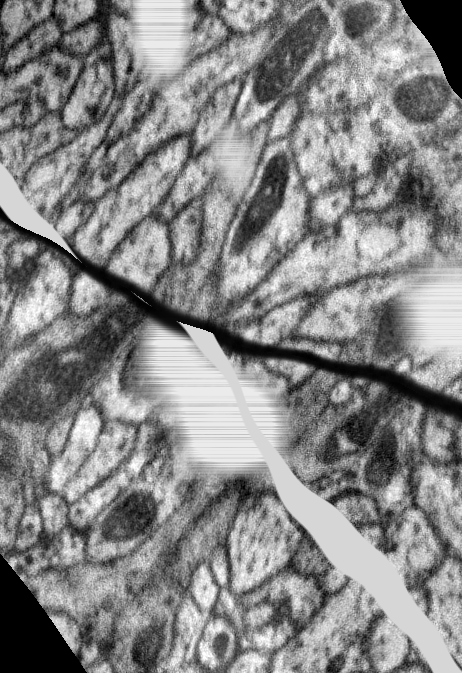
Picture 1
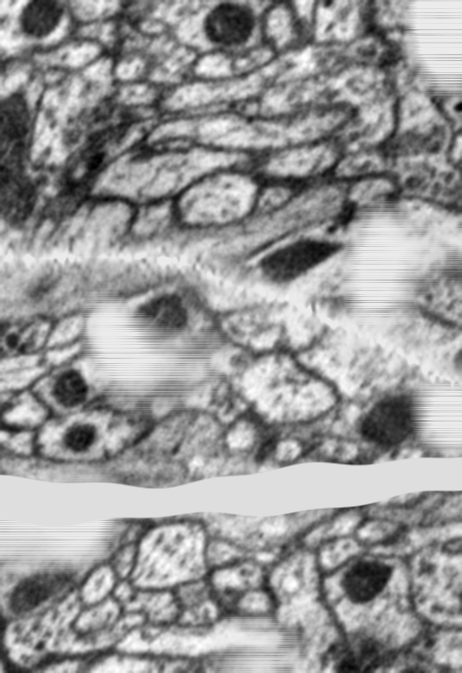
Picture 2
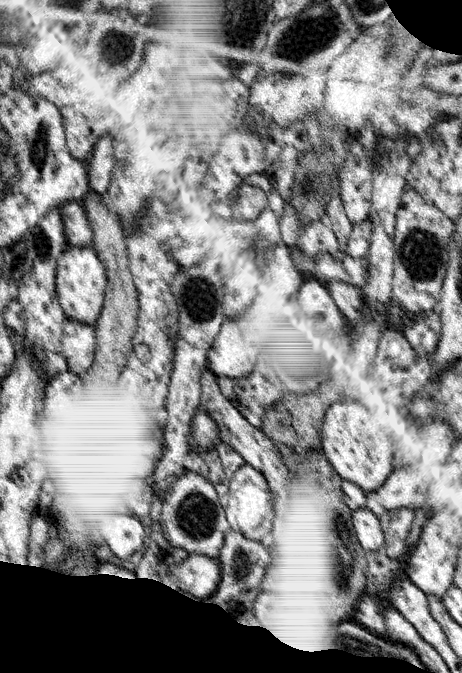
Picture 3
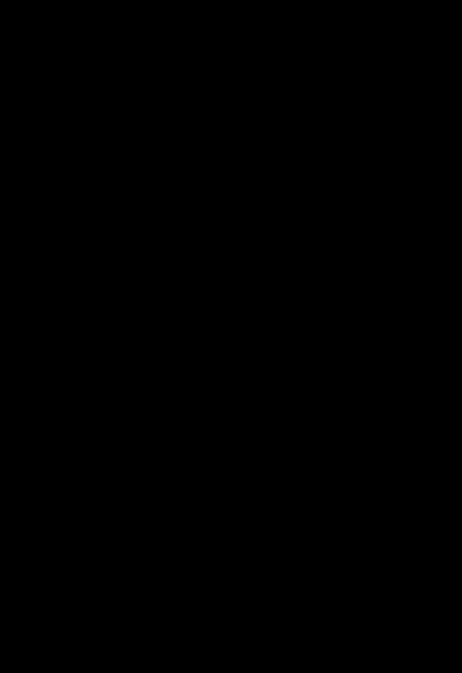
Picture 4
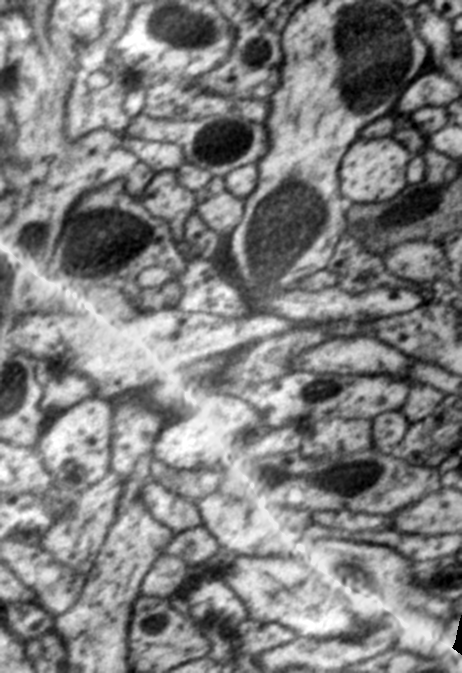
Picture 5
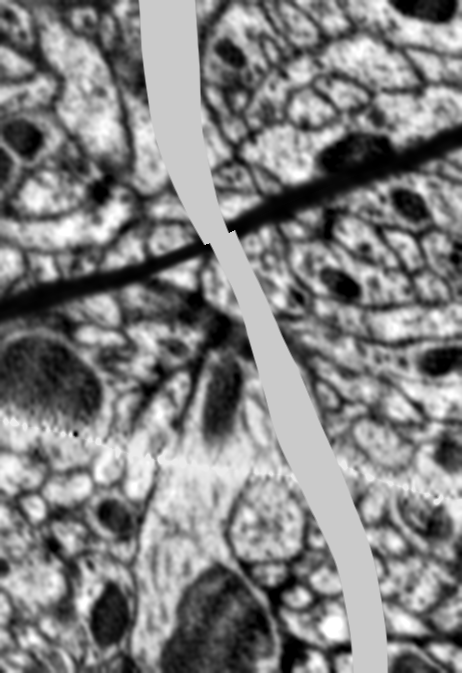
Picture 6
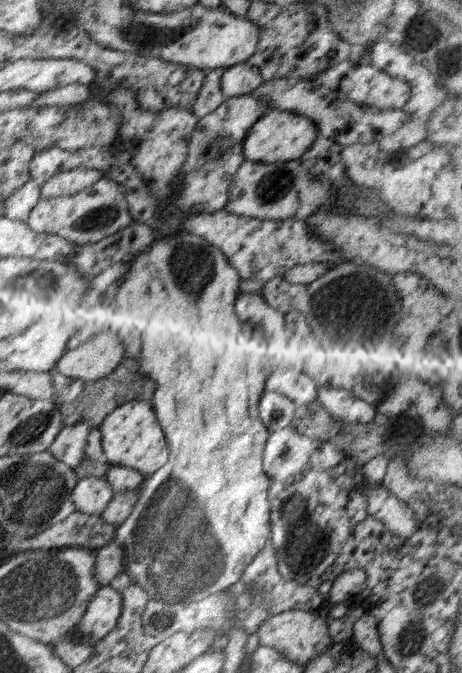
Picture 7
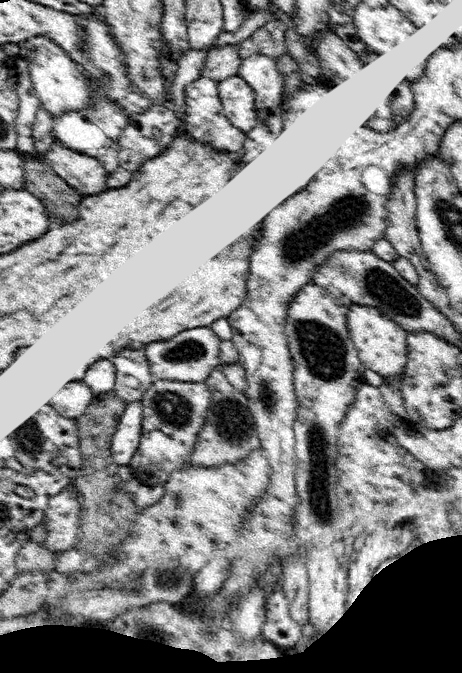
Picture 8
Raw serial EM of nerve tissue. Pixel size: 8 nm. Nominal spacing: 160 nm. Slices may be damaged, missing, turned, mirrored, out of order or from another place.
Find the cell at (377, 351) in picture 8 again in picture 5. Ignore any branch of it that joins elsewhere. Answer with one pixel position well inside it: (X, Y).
(192, 442)

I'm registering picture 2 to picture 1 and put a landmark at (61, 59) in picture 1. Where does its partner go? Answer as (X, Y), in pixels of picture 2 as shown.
(233, 13)

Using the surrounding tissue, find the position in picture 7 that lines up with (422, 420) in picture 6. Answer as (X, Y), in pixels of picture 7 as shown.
(44, 333)

